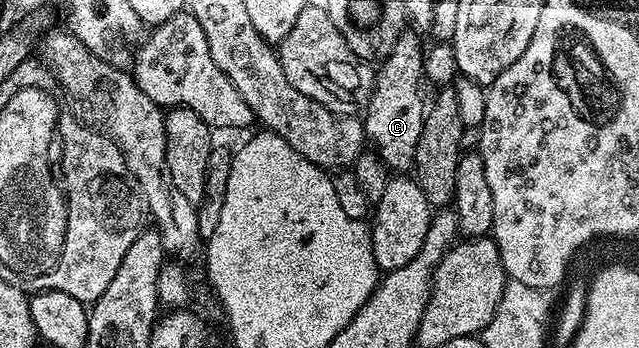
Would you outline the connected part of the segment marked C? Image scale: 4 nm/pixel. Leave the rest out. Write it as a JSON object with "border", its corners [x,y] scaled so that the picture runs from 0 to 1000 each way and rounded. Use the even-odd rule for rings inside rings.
{"border":[[[631,89],[620,112],[620,135],[606,164],[599,164],[590,190],[585,213],[585,259],[579,276],[579,290],[570,316],[570,368],[577,414],[588,431],[592,451],[610,491],[640,489],[646,468],[648,425],[657,402],[657,376],[664,365],[668,319],[668,293],[660,293],[660,244],[664,224],[660,216],[660,167],[664,161],[664,129],[659,129],[656,98],[646,89]]]}

